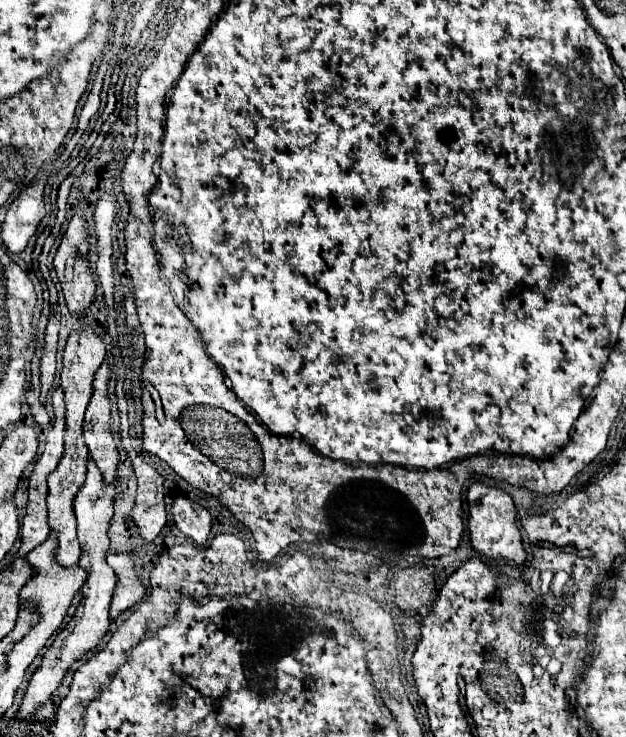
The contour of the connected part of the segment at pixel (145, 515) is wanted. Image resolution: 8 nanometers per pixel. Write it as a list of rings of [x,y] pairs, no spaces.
[[[130,450],[130,460],[138,482],[132,520],[144,542],[152,542],[166,524],[164,486],[162,486],[164,478],[150,464],[146,464],[134,450]]]

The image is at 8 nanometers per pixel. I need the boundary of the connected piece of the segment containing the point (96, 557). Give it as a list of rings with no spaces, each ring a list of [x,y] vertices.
[[[90,460],[88,462],[86,482],[84,482],[84,486],[80,488],[80,492],[74,498],[74,512],[76,512],[76,520],[78,520],[78,540],[80,540],[80,546],[82,546],[80,566],[86,568],[86,572],[88,572],[86,584],[82,586],[82,602],[80,602],[76,614],[72,616],[72,620],[66,624],[66,628],[54,638],[52,646],[42,656],[40,666],[34,670],[32,678],[28,680],[26,694],[24,694],[20,710],[16,714],[16,718],[20,718],[20,720],[30,718],[36,712],[38,706],[42,706],[46,700],[50,700],[50,696],[60,686],[66,670],[74,662],[78,662],[86,652],[94,650],[100,644],[100,640],[106,636],[106,632],[110,630],[108,608],[110,608],[116,576],[114,576],[114,570],[106,564],[106,552],[108,552],[108,544],[110,544],[110,540],[108,540],[108,524],[110,524],[112,512],[114,512],[112,510],[114,494],[116,494],[116,490],[112,486],[102,484],[102,474],[98,472],[96,464]]]

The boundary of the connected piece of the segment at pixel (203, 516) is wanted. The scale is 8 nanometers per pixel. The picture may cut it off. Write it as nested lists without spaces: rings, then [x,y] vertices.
[[[176,498],[172,508],[172,520],[176,524],[176,528],[192,538],[194,544],[204,546],[212,528],[212,516],[206,508],[202,508],[200,504],[188,500],[188,498]]]

